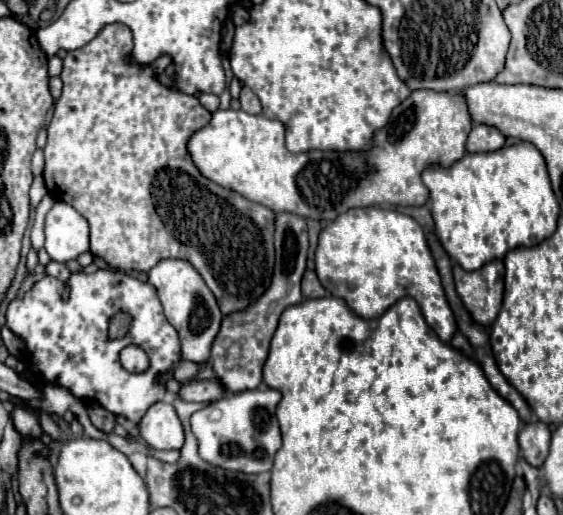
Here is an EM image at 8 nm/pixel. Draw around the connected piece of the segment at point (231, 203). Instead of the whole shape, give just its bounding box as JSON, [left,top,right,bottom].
[44,23,274,315]

